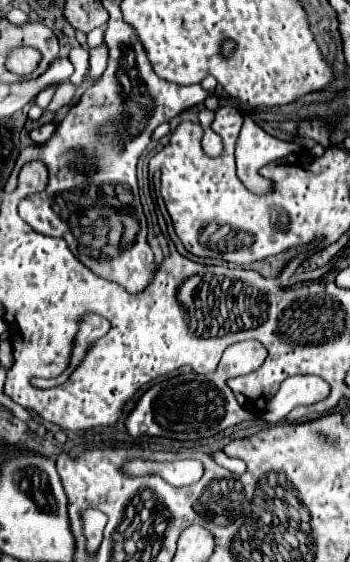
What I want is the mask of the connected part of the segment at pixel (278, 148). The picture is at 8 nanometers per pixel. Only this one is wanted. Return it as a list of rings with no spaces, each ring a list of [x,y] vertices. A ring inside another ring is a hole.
[[[242,109],[240,113],[244,115],[246,125],[242,125],[242,135],[236,145],[238,177],[254,195],[266,195],[272,189],[272,181],[264,179],[258,169],[274,159],[288,157],[290,153],[300,151],[300,145],[268,135],[254,123],[250,115],[246,115]]]

